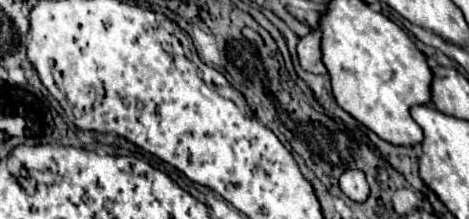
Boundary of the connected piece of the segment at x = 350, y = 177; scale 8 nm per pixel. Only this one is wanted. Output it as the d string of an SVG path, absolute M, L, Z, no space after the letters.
M346 170L340 176L340 188L348 198L359 203L364 202L370 193L367 180L360 170Z

